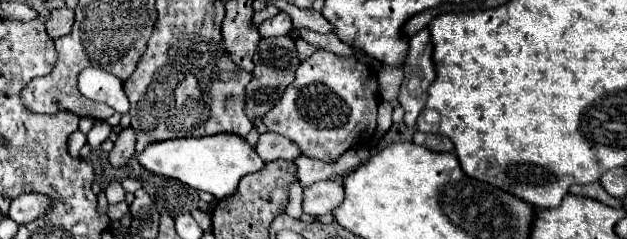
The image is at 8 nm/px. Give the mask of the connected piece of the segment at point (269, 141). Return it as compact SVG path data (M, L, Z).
M262 133L258 143L256 143L256 151L260 151L262 159L266 163L274 161L274 159L290 159L294 161L296 155L300 155L298 151L298 145L296 143L290 143L290 139L278 135L278 133Z

